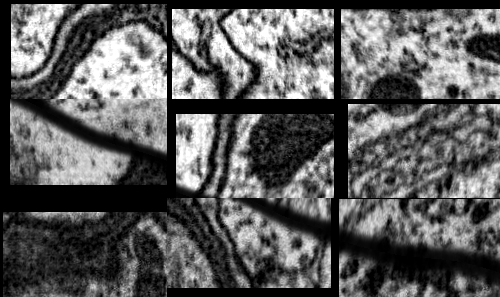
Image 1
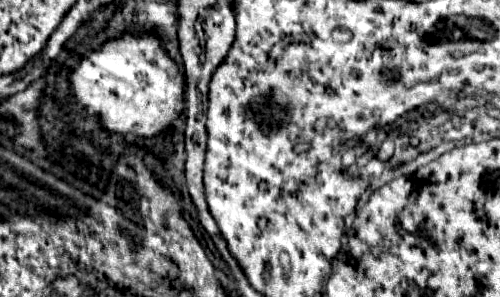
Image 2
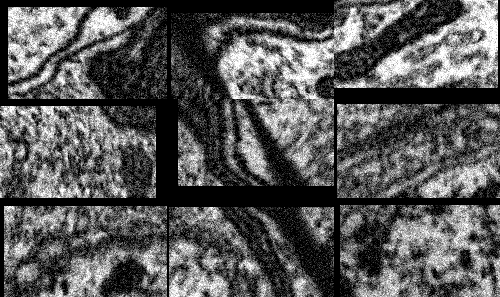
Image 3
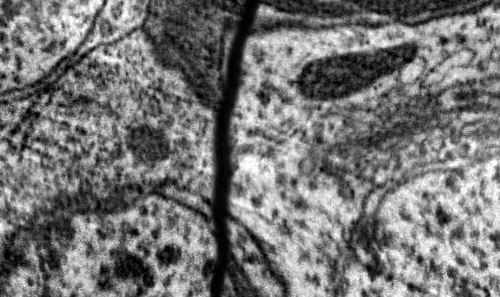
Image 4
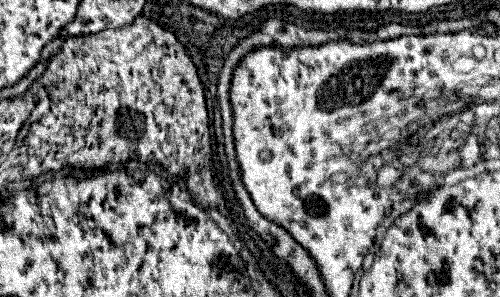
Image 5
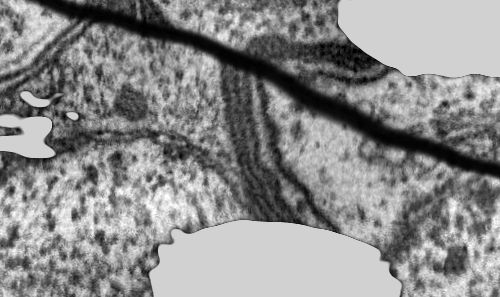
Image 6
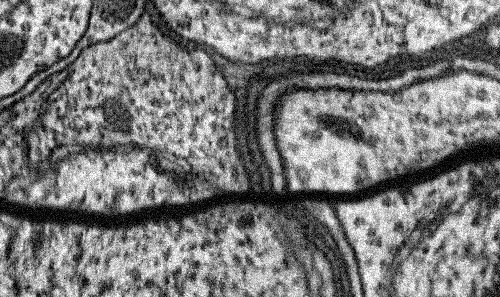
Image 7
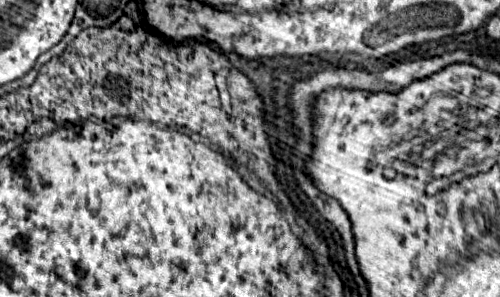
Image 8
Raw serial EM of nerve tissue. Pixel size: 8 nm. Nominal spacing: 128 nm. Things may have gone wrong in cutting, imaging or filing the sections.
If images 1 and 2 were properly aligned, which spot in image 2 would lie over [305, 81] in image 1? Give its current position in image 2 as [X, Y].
[307, 56]

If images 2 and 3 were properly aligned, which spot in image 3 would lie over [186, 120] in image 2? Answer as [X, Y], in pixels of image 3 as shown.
[210, 103]

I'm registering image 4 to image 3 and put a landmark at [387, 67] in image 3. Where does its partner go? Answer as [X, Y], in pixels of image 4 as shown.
[393, 79]

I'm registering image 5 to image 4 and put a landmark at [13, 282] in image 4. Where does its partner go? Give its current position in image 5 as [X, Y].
[2, 280]

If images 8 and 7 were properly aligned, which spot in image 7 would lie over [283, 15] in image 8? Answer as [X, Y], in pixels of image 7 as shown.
[291, 36]

